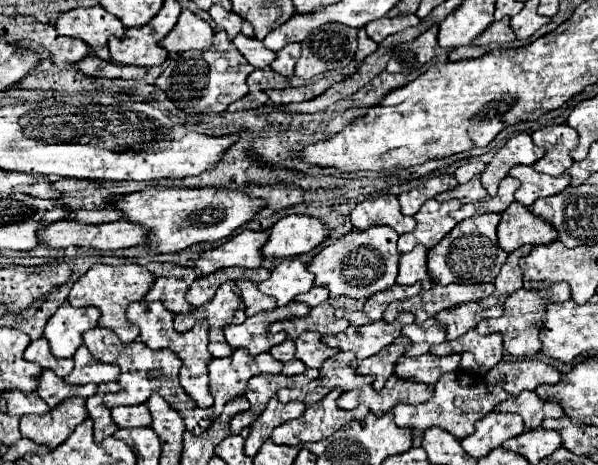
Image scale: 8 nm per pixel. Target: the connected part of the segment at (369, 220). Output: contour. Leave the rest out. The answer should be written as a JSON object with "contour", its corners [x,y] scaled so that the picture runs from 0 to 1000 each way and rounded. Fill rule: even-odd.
{"contour":[[[637,417],[600,434],[587,456],[587,482],[600,495],[644,482],[654,486],[664,503],[681,503],[694,490],[694,469],[671,460],[664,422]]]}

